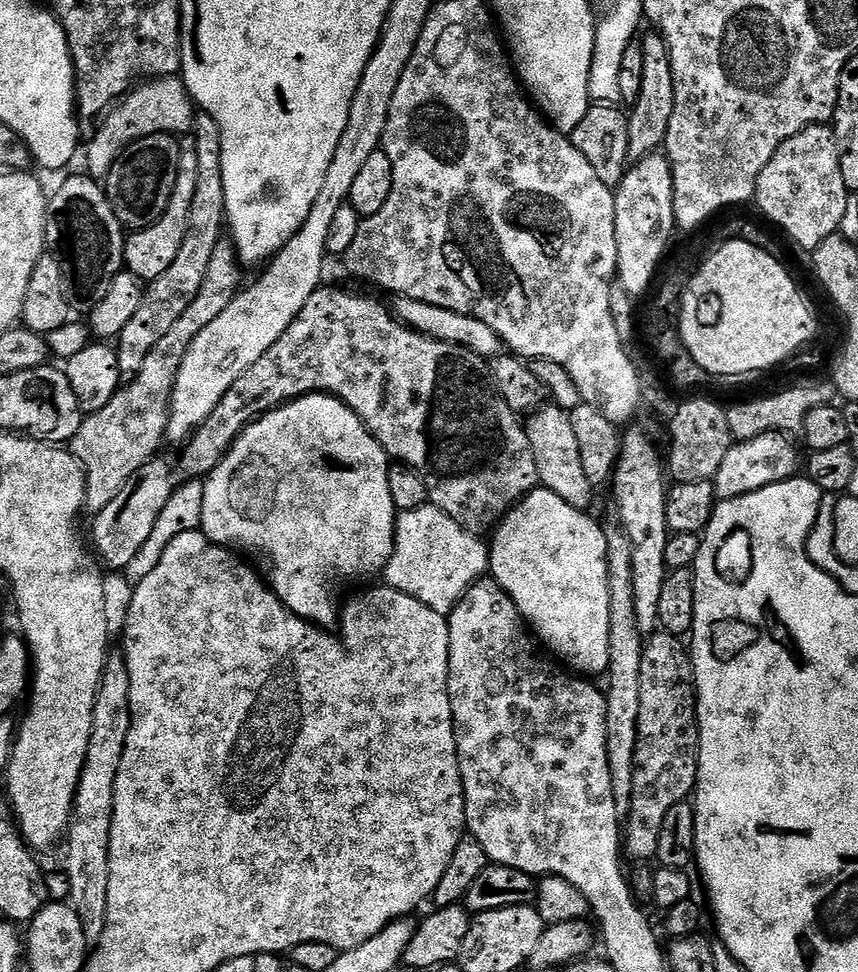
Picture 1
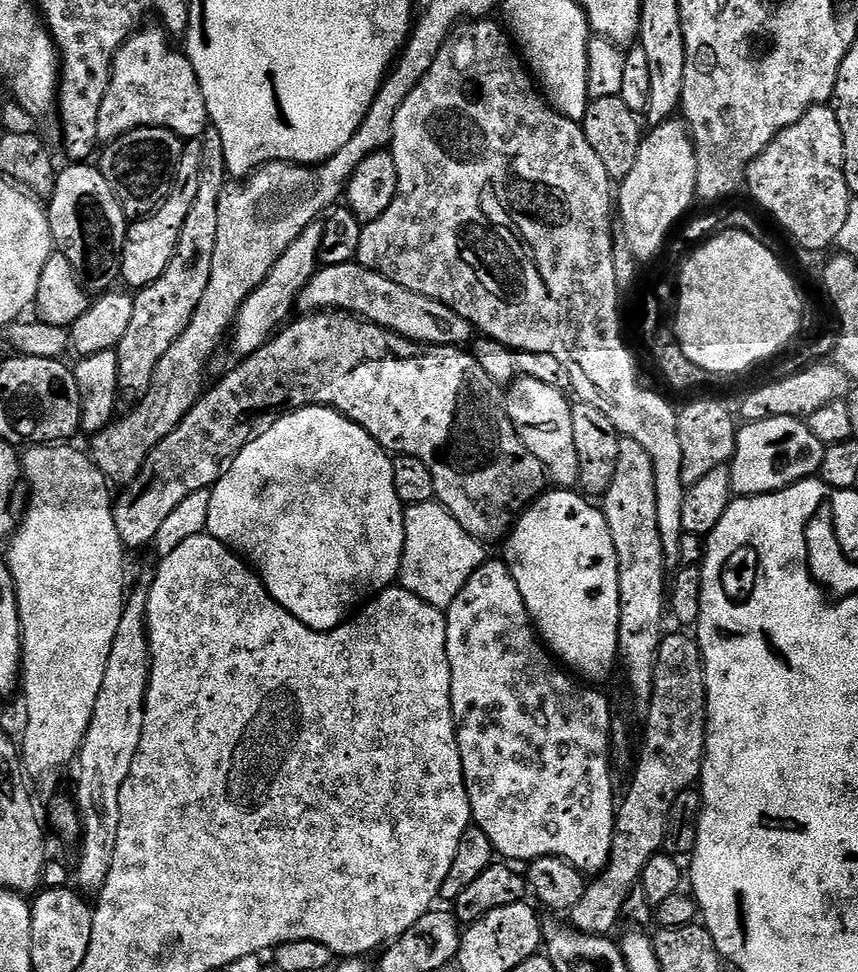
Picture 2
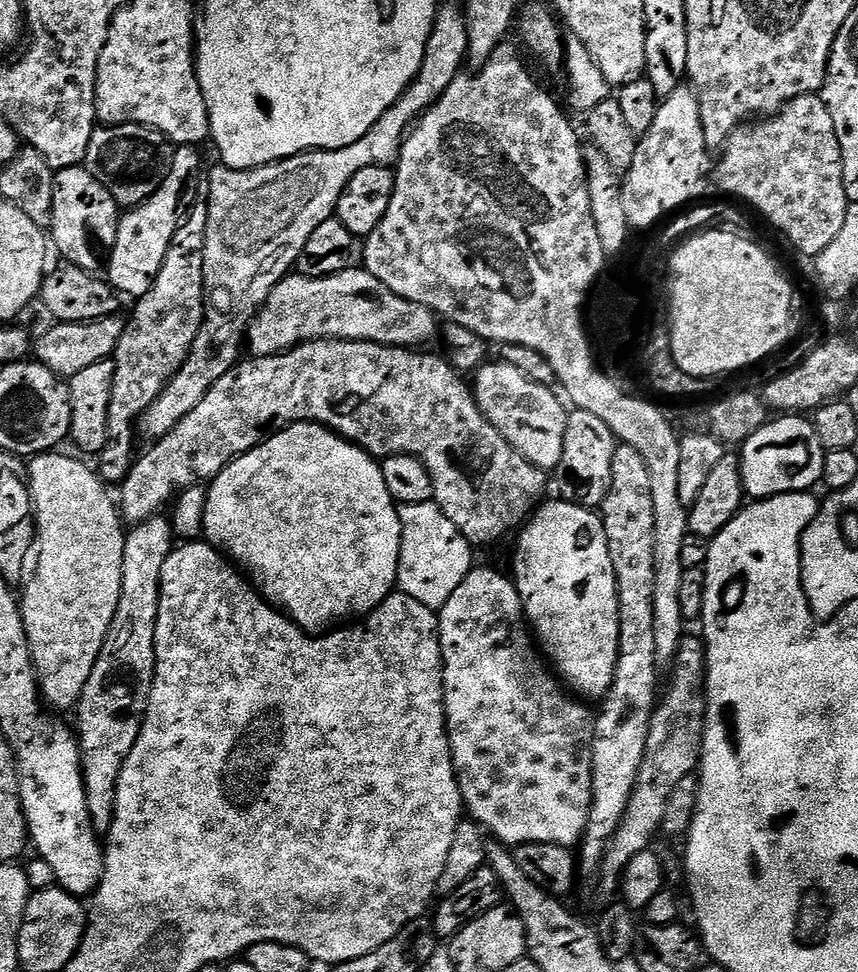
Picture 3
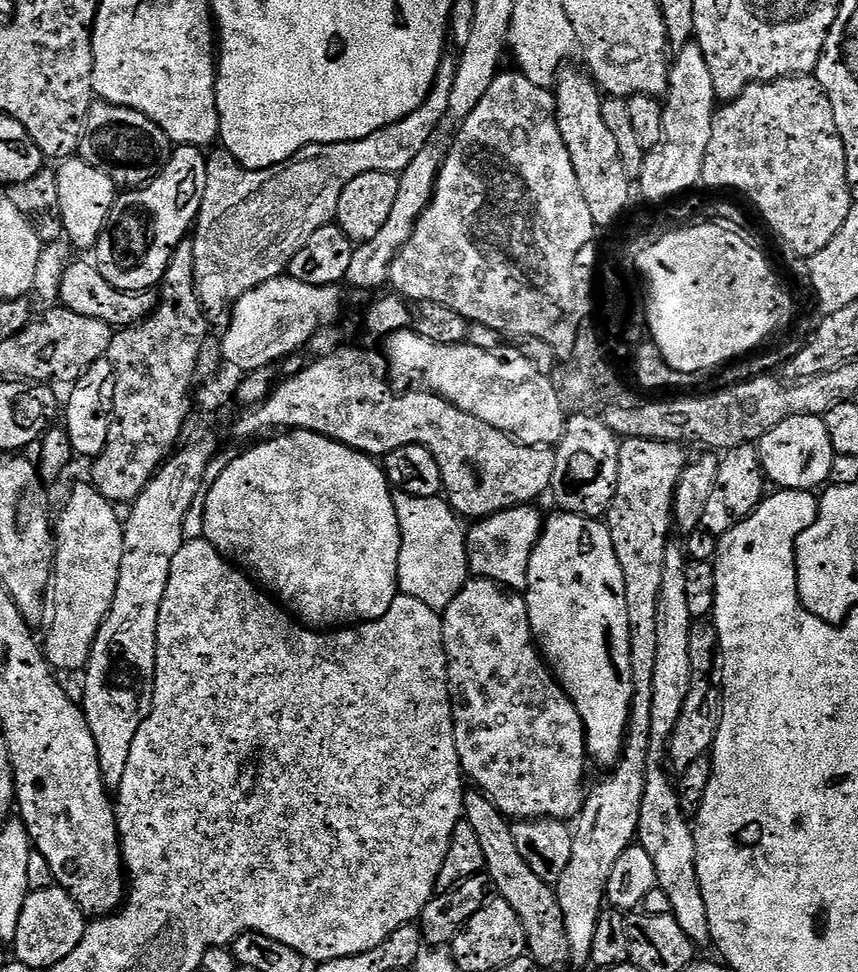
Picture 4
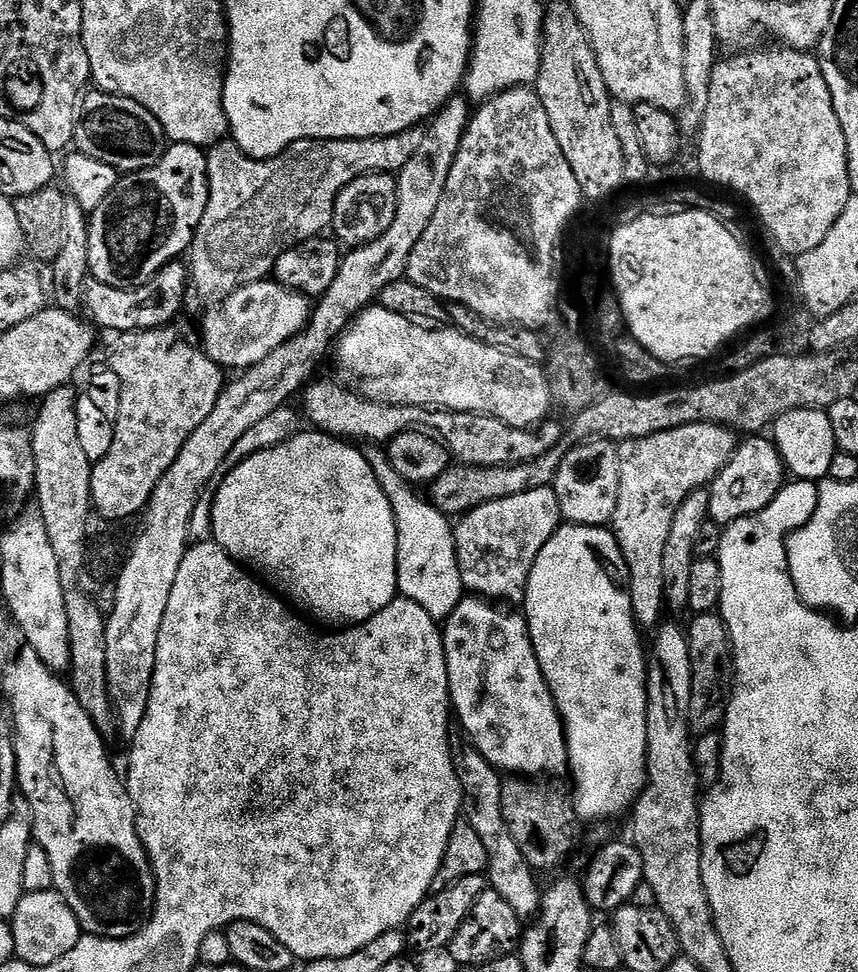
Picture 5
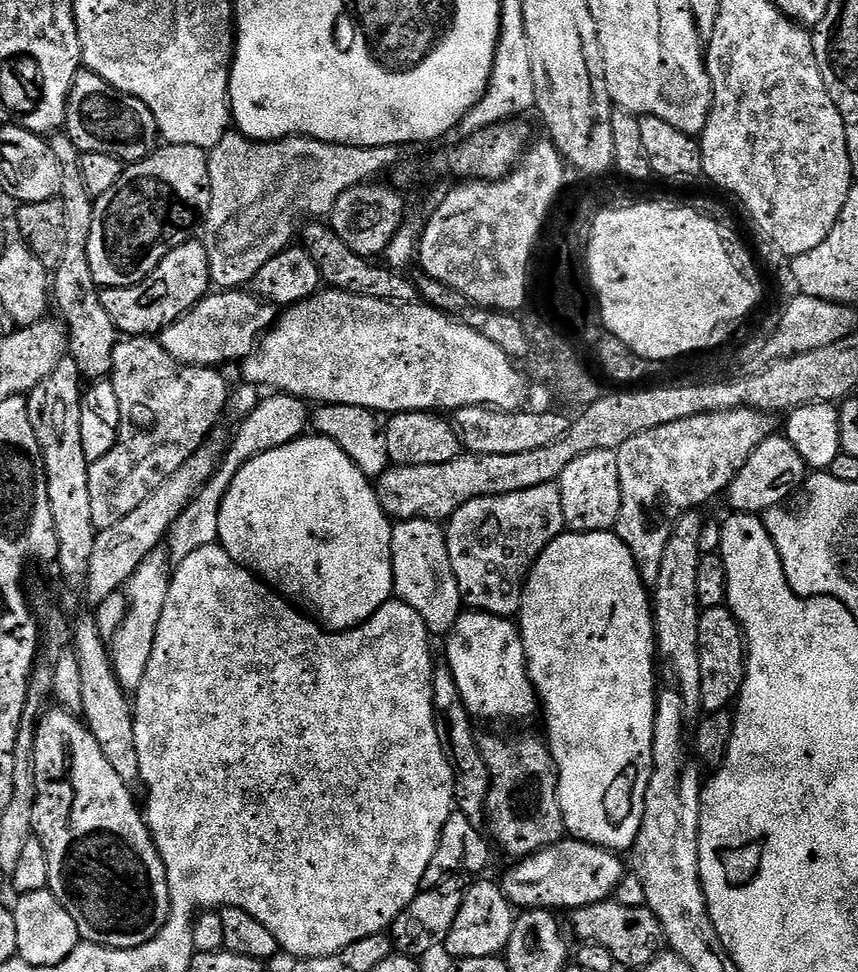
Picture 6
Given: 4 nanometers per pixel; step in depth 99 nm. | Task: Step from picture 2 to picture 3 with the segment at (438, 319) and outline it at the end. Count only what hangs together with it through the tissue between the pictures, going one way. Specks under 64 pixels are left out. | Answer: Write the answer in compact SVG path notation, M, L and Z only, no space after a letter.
M349 266L338 274L310 278L289 274L274 286L246 333L252 356L277 356L307 340L369 340L394 348L424 346L436 332L437 313L427 304L394 294L363 266Z

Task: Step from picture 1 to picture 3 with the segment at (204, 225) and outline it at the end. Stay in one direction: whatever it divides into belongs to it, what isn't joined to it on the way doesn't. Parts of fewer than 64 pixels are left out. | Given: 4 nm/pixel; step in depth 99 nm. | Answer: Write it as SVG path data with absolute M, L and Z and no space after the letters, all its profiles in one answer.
M197 202L192 205L186 217L187 226L181 226L174 234L156 281L146 295L135 301L136 309L132 317L127 317L114 357L116 373L112 379L108 419L110 442L98 456L98 472L105 481L122 482L128 477L134 463L132 439L138 436L136 427L140 417L164 393L168 381L175 378L177 370L184 365L188 349L204 325L206 293L202 233L207 217L207 203Z

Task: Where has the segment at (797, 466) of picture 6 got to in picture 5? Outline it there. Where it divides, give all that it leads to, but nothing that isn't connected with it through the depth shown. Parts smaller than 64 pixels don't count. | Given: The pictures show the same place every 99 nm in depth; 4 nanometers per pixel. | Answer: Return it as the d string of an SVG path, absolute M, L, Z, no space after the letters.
M764 434L749 435L737 443L736 452L730 462L726 462L726 466L713 478L708 488L708 520L727 526L735 520L758 514L766 510L770 502L774 502L785 483L786 469L784 460L776 449L776 441Z

